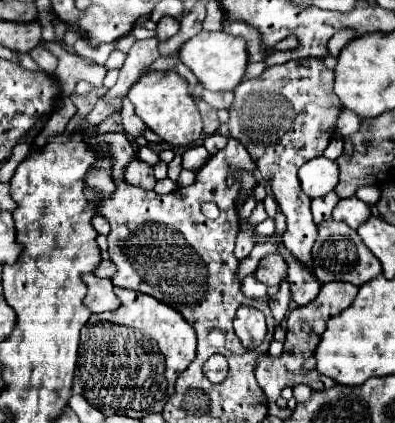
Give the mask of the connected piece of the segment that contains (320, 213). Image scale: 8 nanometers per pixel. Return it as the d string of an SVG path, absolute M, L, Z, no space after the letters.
M331 191L331 193L327 193L327 195L319 197L319 199L313 199L311 211L313 211L313 219L315 219L317 225L319 225L319 221L325 221L327 217L331 217L331 213L333 213L335 205L339 203L339 199L341 197L335 191Z

